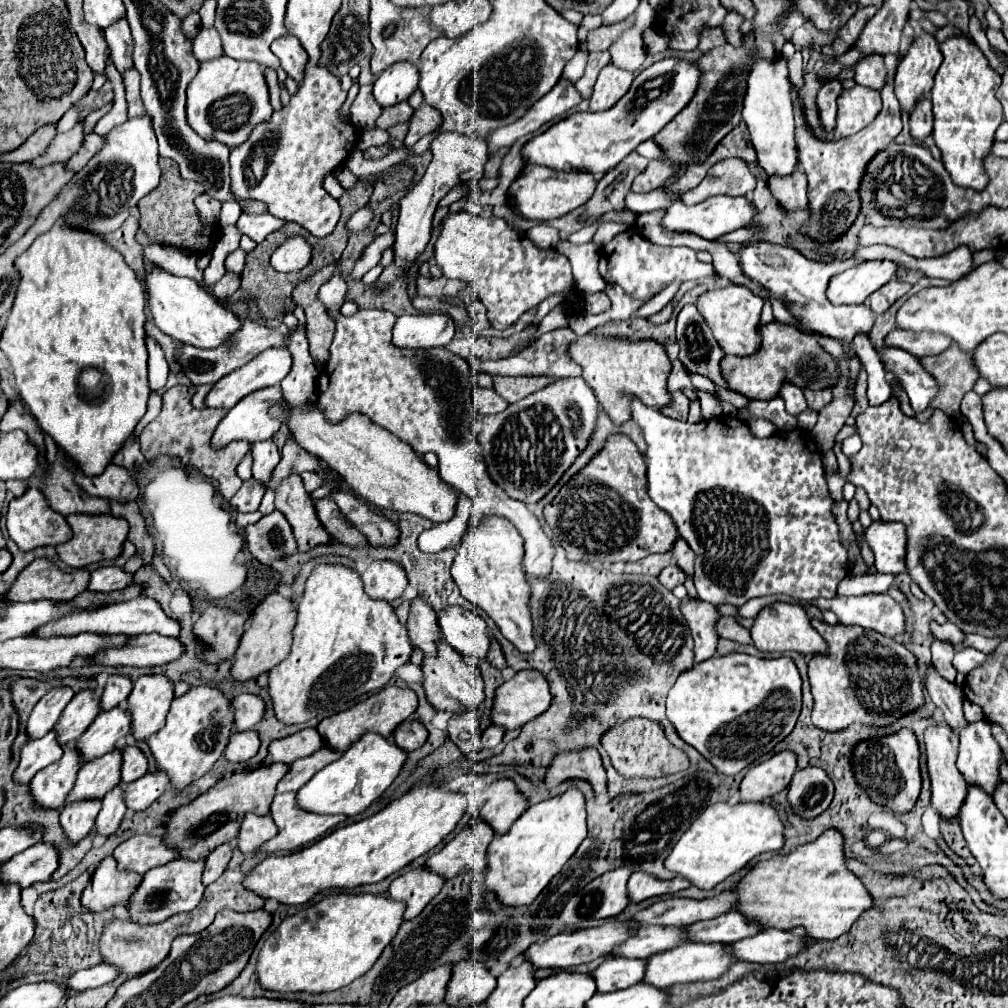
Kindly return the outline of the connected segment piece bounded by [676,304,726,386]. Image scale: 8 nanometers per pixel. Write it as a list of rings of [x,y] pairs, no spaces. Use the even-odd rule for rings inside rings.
[[[686,304],[680,310],[676,334],[680,346],[680,362],[690,372],[698,372],[714,380],[718,386],[726,386],[720,376],[720,358],[724,352],[716,344],[706,320],[694,304]]]

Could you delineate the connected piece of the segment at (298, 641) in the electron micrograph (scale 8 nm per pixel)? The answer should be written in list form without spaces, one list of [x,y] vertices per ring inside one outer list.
[[[318,564],[298,604],[298,622],[294,628],[294,644],[280,664],[270,670],[268,690],[274,702],[274,712],[284,724],[302,724],[318,714],[334,714],[340,708],[364,694],[382,690],[394,670],[410,660],[412,644],[408,630],[398,622],[394,608],[386,600],[370,598],[364,592],[364,582],[358,570],[344,564]]]

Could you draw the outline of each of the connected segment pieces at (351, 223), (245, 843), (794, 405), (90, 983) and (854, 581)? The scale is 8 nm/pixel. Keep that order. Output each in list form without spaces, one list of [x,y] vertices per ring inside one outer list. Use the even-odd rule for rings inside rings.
[[[364,206],[360,210],[356,210],[348,220],[346,220],[346,228],[350,234],[360,234],[368,228],[368,224],[374,218],[374,210],[370,206]]]
[[[246,814],[240,824],[238,832],[238,848],[244,854],[252,854],[258,846],[262,846],[266,840],[274,838],[278,832],[276,824],[272,822],[270,816],[256,816],[256,814]]]
[[[784,382],[784,384],[780,386],[780,396],[784,398],[786,410],[788,410],[788,414],[792,414],[792,416],[798,416],[798,414],[806,408],[806,400],[804,400],[802,390],[800,390],[798,386],[794,386],[792,382]]]
[[[98,964],[86,970],[78,970],[72,974],[68,980],[70,990],[88,990],[88,988],[98,988],[108,982],[114,982],[120,976],[120,968],[116,964]]]
[[[848,574],[840,584],[838,584],[838,594],[844,596],[860,596],[860,594],[874,594],[874,592],[886,592],[890,588],[890,584],[894,582],[892,574],[864,574],[864,576],[856,576],[856,574]]]

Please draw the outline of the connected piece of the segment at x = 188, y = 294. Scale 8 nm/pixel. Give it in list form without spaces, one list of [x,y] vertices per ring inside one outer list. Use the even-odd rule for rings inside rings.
[[[152,264],[148,270],[142,270],[140,278],[144,280],[144,288],[148,294],[150,318],[164,334],[194,346],[214,348],[214,344],[222,344],[228,334],[240,328],[240,320],[222,304],[218,304],[214,296],[196,280],[170,274],[156,264]]]

